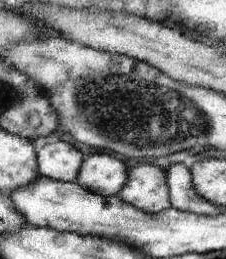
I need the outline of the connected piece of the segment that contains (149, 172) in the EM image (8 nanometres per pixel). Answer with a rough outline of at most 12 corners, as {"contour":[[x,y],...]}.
{"contour":[[138,163],[117,196],[157,214],[171,208],[167,172]]}

